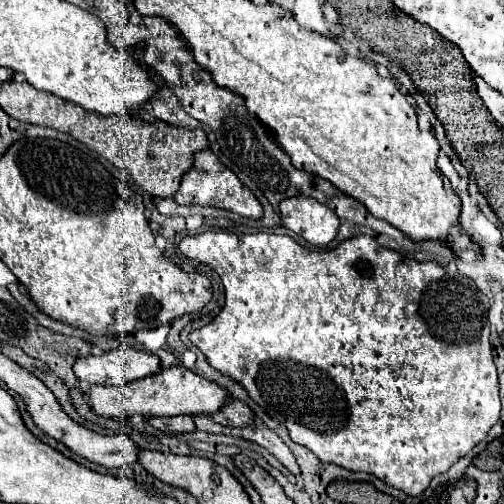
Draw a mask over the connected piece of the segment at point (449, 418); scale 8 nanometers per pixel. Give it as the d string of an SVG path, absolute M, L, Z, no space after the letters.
M203 232L183 238L179 250L191 258L209 264L223 280L225 306L209 326L193 330L189 340L207 356L207 362L221 374L239 382L249 396L275 420L287 426L293 442L309 448L321 462L331 462L353 472L369 472L385 484L403 490L407 496L419 496L429 486L431 478L445 474L459 458L479 444L489 428L499 420L499 380L489 346L489 298L479 292L473 280L451 274L437 262L417 262L403 258L399 252L379 246L371 236L359 234L343 240L333 250L315 252L299 246L289 236L279 234L233 234L233 232Z

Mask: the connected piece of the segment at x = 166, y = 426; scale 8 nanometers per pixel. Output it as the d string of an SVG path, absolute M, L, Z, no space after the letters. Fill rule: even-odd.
M173 416L173 418L151 418L149 424L163 432L195 432L195 422L191 416Z

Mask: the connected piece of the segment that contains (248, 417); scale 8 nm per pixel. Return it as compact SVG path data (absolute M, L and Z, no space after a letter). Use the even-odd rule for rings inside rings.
M229 400L221 410L217 410L217 414L211 414L211 418L223 426L251 426L249 422L253 422L253 414L249 410L247 404L243 404L241 400Z

